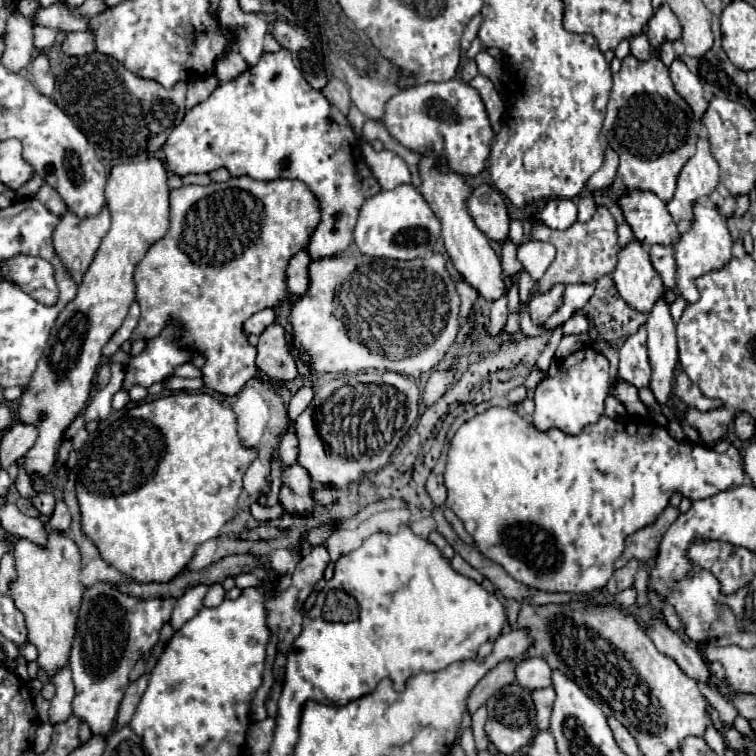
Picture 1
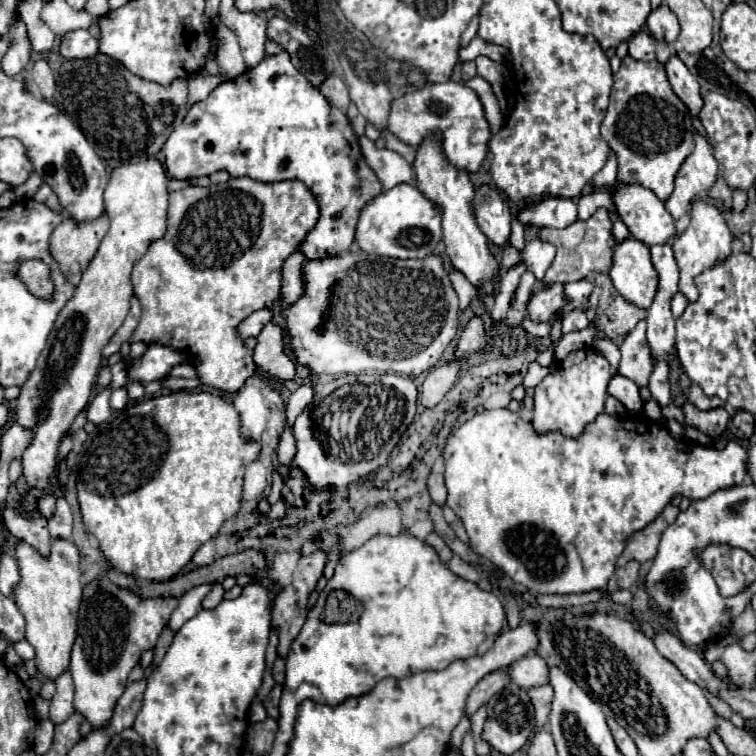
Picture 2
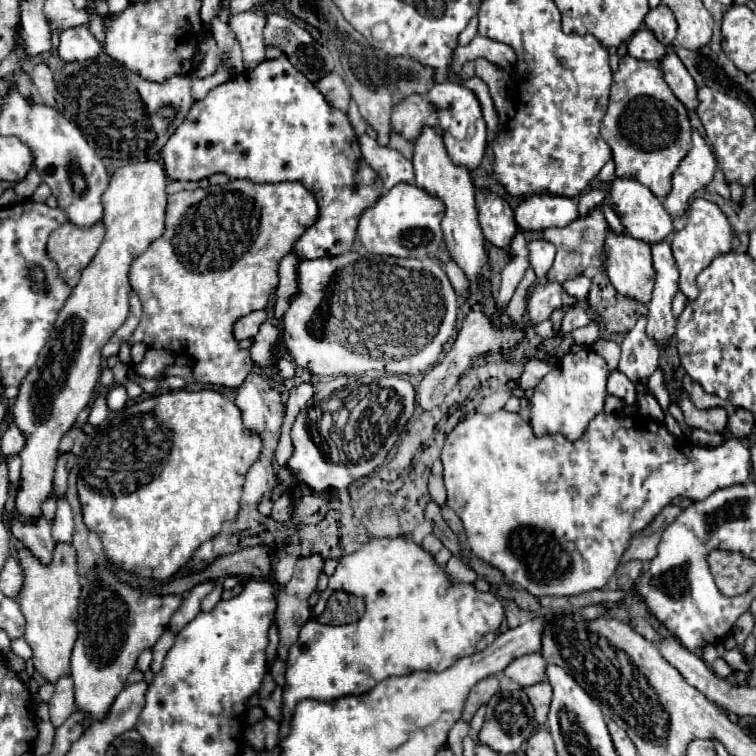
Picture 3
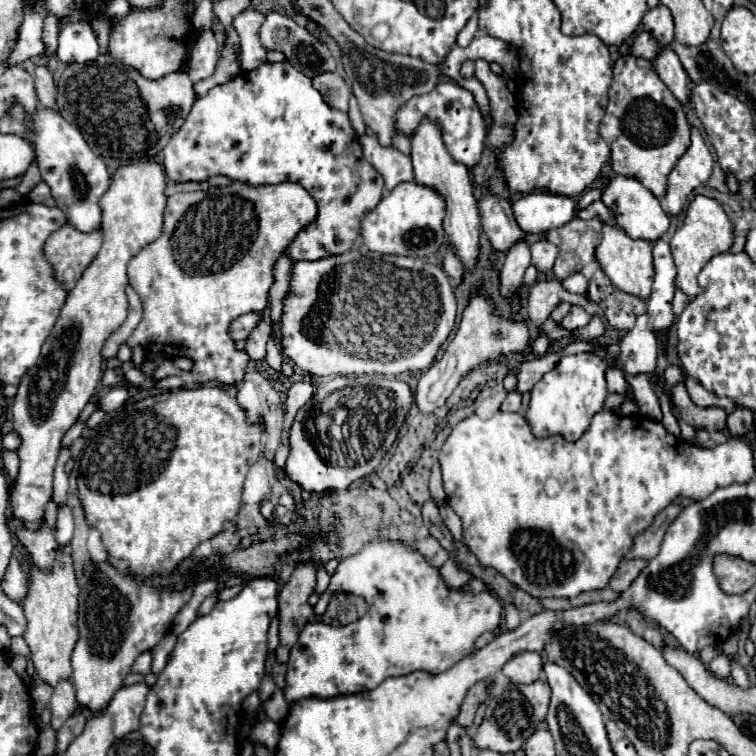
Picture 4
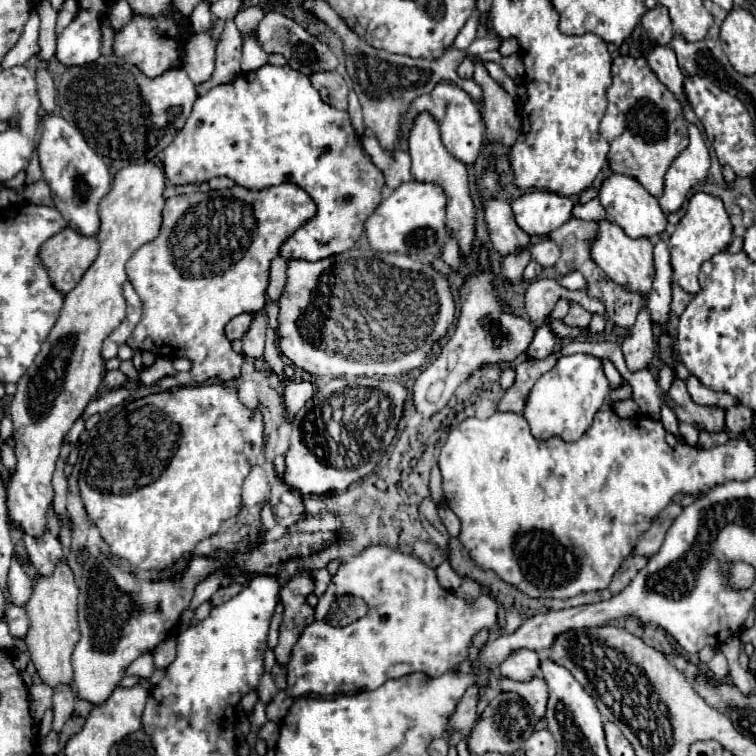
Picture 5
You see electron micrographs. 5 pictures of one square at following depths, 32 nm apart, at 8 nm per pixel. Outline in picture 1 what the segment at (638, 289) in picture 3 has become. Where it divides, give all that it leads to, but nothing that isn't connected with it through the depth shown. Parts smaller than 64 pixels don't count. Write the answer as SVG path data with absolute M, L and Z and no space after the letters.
M632 242L620 250L614 282L624 302L642 314L648 314L656 300L672 302L674 296L672 290L664 288L660 274L652 268L650 256L640 242Z

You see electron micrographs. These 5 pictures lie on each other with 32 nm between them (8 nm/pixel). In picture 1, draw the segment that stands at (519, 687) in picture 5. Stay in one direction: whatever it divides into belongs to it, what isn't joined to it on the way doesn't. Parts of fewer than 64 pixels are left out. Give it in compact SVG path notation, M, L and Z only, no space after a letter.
M542 688L542 690L534 690L532 698L536 704L536 712L538 712L538 730L548 730L556 692L554 688Z

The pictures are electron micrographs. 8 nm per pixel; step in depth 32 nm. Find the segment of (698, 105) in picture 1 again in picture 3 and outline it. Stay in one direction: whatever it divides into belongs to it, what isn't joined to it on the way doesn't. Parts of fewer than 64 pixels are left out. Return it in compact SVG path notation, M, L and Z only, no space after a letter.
M668 52L666 58L660 62L662 64L662 72L664 72L664 80L668 82L668 86L672 88L672 92L676 94L676 98L690 110L694 112L700 104L700 100L696 100L696 92L698 86L694 82L694 78L688 74L686 66L682 64L682 60L676 56L676 52Z

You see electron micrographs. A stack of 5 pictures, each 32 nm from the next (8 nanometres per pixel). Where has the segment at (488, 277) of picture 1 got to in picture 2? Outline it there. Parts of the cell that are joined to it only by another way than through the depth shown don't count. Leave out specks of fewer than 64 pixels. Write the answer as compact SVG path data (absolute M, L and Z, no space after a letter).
M434 138L424 140L422 146L416 150L414 168L416 168L416 178L418 178L418 190L428 200L432 200L442 214L442 234L444 234L444 244L452 260L452 266L460 270L472 286L480 288L480 292L494 296L496 286L498 286L500 266L492 250L488 248L488 238L478 228L474 212L470 208L470 202L474 198L474 188L468 180L468 174L464 170L450 166L450 162L446 160L442 148L438 146Z

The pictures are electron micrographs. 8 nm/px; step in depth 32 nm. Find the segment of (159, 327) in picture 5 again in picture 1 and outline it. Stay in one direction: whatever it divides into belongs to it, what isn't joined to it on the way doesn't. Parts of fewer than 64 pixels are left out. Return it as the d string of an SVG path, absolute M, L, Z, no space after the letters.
M238 176L238 178L230 178L226 182L212 182L208 186L182 186L170 192L170 228L166 232L166 236L162 240L158 240L142 258L142 262L136 266L134 272L134 280L136 280L136 302L140 304L140 320L138 326L132 332L132 342L134 340L150 340L154 336L158 336L162 332L162 328L166 326L166 322L170 318L178 320L184 326L184 344L190 346L192 350L198 350L206 356L206 364L202 368L202 380L206 382L206 386L218 394L224 396L236 396L244 384L248 380L252 380L258 372L256 368L256 348L248 344L246 336L244 336L244 320L248 320L252 314L256 314L258 310L264 308L276 308L278 304L288 302L292 296L286 290L286 266L290 262L290 258L304 250L308 246L308 240L312 236L312 232L318 228L320 224L320 204L316 200L316 196L312 194L312 190L300 182L300 180L288 180L288 178L278 178L278 180L270 180L270 182L262 182L262 180L254 180L250 176Z

